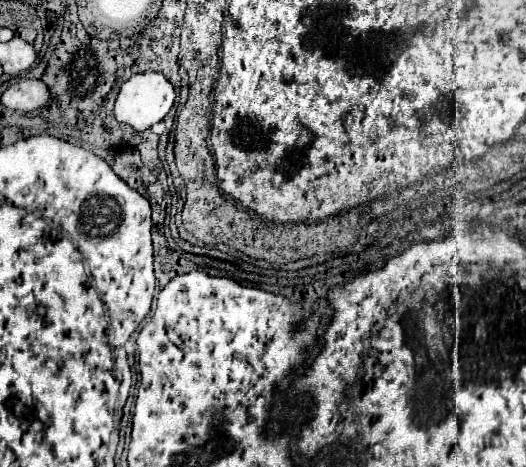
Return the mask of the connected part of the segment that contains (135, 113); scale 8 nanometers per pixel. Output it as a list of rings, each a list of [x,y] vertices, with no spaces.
[[[142,72],[142,74],[132,74],[120,88],[118,98],[114,102],[114,118],[120,124],[128,124],[138,132],[148,130],[150,126],[154,126],[156,122],[164,120],[164,116],[168,114],[168,110],[172,108],[176,98],[176,92],[172,88],[172,84],[166,80],[166,76],[162,76],[160,72]]]

